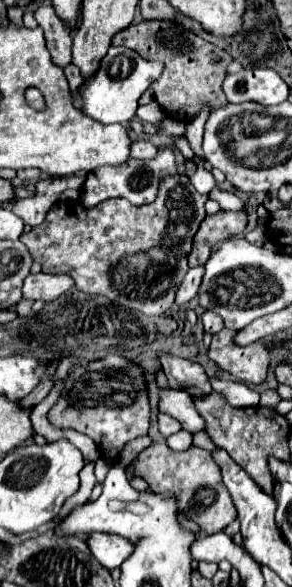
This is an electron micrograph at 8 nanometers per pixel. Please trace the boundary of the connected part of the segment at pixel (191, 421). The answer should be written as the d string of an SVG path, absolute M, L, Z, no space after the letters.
M161 388L161 402L159 410L177 418L183 426L183 430L195 434L205 430L205 420L197 412L191 396L185 390L173 390L173 388Z

